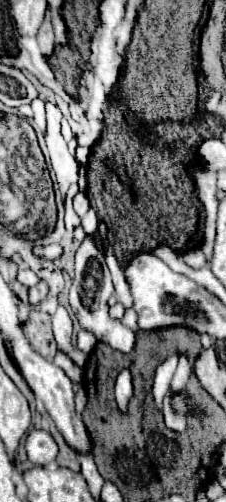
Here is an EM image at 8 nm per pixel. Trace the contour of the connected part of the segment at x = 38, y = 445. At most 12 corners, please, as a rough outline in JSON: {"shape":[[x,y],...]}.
{"shape":[[32,429],[26,437],[28,461],[48,465],[58,445],[48,431]]}

